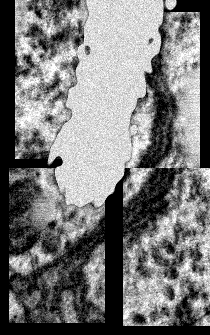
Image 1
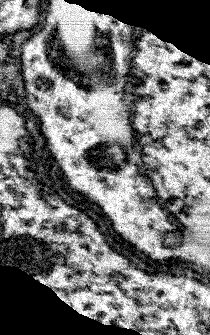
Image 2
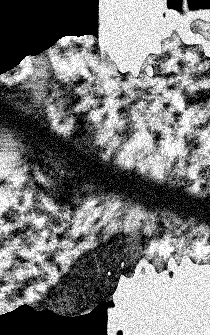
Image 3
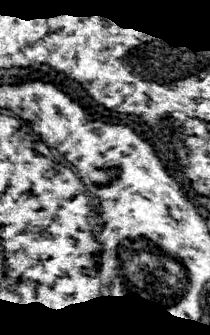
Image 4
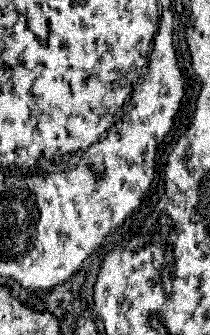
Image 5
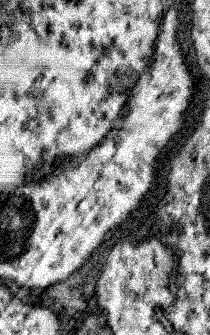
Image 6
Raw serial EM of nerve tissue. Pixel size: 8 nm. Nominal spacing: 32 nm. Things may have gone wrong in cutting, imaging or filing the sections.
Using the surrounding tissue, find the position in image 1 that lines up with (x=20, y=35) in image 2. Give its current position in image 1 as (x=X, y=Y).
(x=16, y=280)

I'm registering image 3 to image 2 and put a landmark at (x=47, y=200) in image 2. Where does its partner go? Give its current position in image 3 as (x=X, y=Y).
(x=84, y=205)

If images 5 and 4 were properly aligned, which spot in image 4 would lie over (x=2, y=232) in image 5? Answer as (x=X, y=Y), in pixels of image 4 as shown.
(x=157, y=284)

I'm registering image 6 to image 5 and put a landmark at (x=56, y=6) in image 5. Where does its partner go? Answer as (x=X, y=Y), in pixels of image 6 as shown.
(x=54, y=5)

